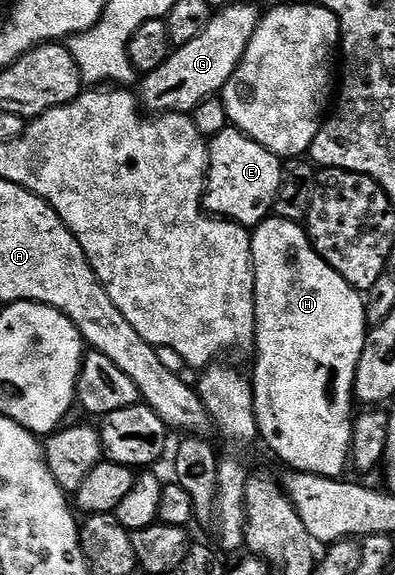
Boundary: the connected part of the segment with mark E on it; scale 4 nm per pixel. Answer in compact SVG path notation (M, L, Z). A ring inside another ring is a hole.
M233 125L216 133L209 140L208 150L210 168L206 171L206 189L202 193L203 208L217 218L240 223L247 229L257 227L274 210L283 160Z

